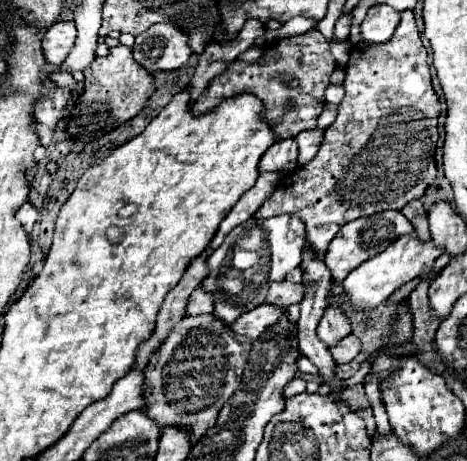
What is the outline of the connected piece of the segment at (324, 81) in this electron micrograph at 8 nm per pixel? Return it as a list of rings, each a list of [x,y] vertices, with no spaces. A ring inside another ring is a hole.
[[[316,28],[300,36],[290,36],[288,50],[284,54],[280,54],[280,40],[276,40],[262,48],[262,56],[258,60],[250,64],[236,60],[222,74],[218,74],[218,78],[214,78],[214,82],[210,82],[210,86],[194,102],[192,114],[208,114],[222,100],[250,92],[264,102],[262,120],[272,128],[276,138],[296,138],[300,132],[316,128],[316,120],[326,104],[324,90],[330,84],[334,68],[336,62],[330,54],[330,44]]]

